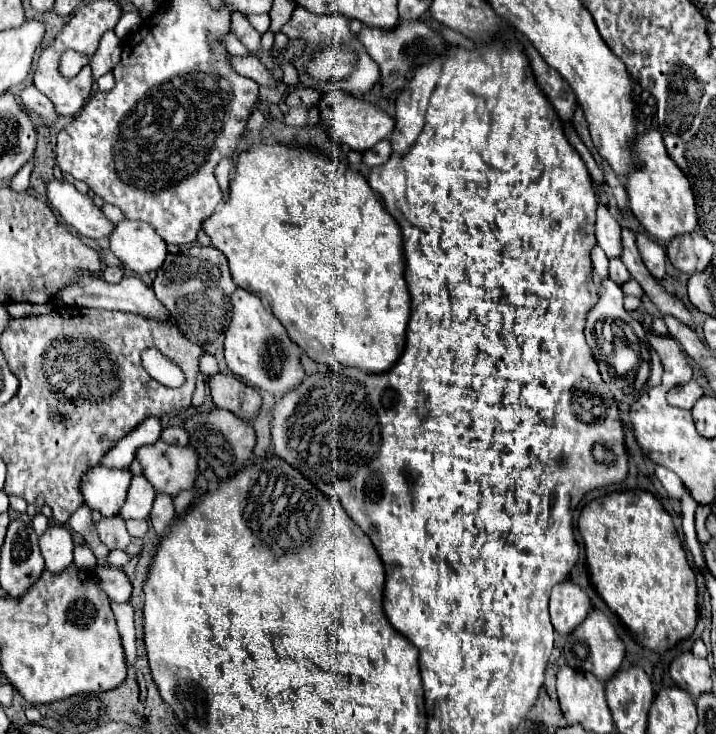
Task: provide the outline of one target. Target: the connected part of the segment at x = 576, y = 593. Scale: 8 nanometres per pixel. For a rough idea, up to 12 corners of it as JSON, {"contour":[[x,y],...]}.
{"contour":[[572,580],[552,588],[550,616],[570,634],[590,612],[590,598]]}

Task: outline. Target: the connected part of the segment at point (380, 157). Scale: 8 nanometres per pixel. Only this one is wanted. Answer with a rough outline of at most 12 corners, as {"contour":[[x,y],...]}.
{"contour":[[388,140],[364,152],[366,166],[386,164],[392,154]]}

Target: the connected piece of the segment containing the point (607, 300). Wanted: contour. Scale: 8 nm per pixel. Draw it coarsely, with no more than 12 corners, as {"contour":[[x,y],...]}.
{"contour":[[610,278],[600,284],[598,306],[588,314],[586,334],[596,348],[594,324],[622,320],[646,342],[642,326],[624,310],[624,294]]}

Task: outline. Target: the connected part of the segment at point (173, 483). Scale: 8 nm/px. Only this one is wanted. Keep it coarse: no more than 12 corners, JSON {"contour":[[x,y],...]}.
{"contour":[[162,440],[136,460],[160,494],[192,488],[198,468],[190,446]]}

